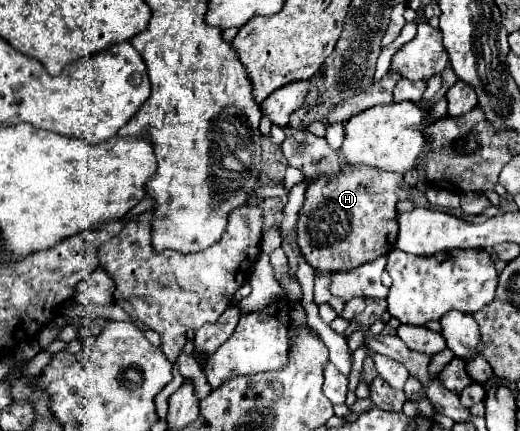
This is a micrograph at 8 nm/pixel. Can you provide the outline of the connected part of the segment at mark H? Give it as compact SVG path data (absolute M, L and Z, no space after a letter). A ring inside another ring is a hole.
M344 166L336 178L320 176L316 178L306 192L306 202L298 212L298 246L318 272L342 272L358 268L366 262L376 260L378 256L388 254L394 248L398 236L398 210L396 204L400 200L412 200L412 194L404 186L402 174L392 174L378 170L374 166Z

